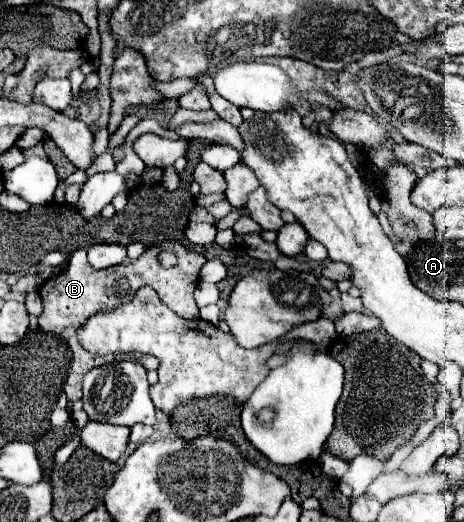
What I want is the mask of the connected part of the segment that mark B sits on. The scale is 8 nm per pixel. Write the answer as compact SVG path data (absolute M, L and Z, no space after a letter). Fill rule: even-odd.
M164 242L160 246L152 246L148 248L138 260L126 260L124 264L106 268L106 270L96 270L90 268L88 260L86 260L86 248L78 248L76 252L72 252L68 266L54 276L52 280L46 280L40 288L40 296L44 302L44 312L38 318L38 326L42 332L52 332L56 336L60 336L62 340L66 340L68 348L72 350L72 360L70 360L70 368L68 368L68 376L66 376L66 384L64 384L64 394L70 402L80 400L82 398L82 378L88 370L92 370L94 366L102 366L106 362L110 362L110 358L102 358L102 356L94 356L90 352L86 352L86 348L82 348L82 344L78 344L78 336L76 330L94 314L98 314L100 310L110 310L110 308L120 308L122 304L128 304L132 300L132 296L136 294L136 290L144 284L176 284L176 296L182 296L182 318L192 320L198 318L198 306L192 298L192 292L198 284L198 276L202 266L206 264L206 258L198 252L186 250L184 246L180 246L178 242ZM160 250L172 250L178 258L178 264L172 268L164 268L158 260Z

